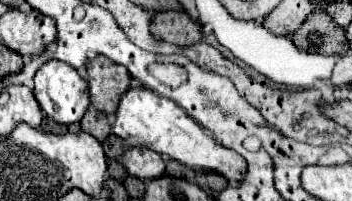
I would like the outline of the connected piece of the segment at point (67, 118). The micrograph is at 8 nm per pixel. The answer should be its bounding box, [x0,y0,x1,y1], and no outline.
[35,60,89,124]

